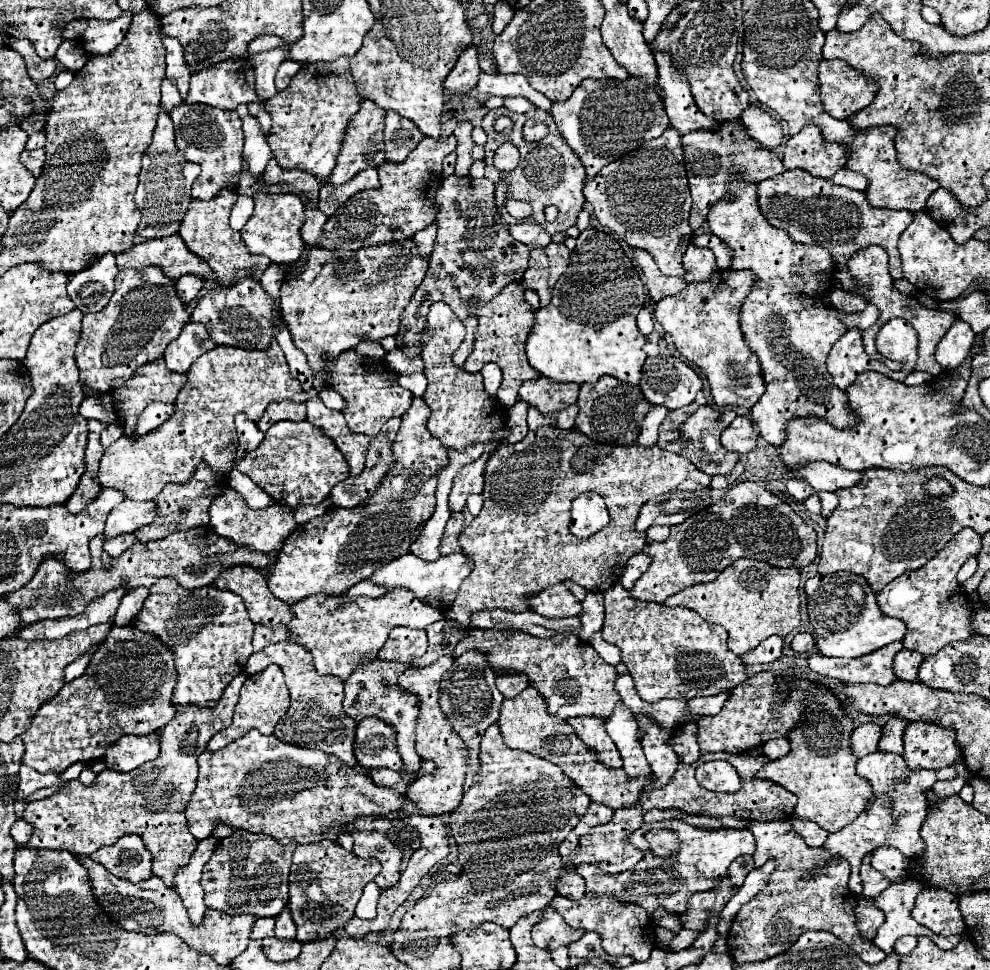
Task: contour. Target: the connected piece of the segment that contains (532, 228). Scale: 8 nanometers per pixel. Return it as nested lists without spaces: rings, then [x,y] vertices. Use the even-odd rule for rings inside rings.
[[[516,224],[508,228],[510,236],[522,244],[526,244],[530,250],[534,248],[544,248],[550,244],[550,236],[546,230],[542,230],[542,226],[538,224]]]

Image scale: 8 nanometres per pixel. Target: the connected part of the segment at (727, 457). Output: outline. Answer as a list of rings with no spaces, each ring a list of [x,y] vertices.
[[[696,402],[684,406],[684,408],[678,408],[678,410],[670,410],[664,424],[660,426],[660,440],[658,440],[658,446],[668,450],[668,452],[674,452],[674,454],[680,454],[684,458],[688,458],[698,470],[706,472],[708,476],[716,476],[716,474],[728,474],[734,464],[738,462],[738,454],[732,454],[728,452],[722,444],[720,444],[720,434],[728,428],[728,424],[736,418],[736,412],[734,410],[728,410],[728,408],[710,408],[708,404],[700,406]]]

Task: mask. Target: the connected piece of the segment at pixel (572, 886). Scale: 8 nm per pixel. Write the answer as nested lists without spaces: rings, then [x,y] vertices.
[[[568,872],[560,878],[558,886],[556,886],[558,894],[560,896],[566,896],[566,898],[572,898],[572,900],[578,900],[586,894],[586,886],[584,886],[584,878],[580,878],[576,872]]]

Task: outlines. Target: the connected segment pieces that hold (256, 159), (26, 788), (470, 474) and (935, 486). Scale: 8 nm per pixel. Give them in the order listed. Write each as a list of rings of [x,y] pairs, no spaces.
[[[244,104],[238,106],[238,114],[244,122],[244,138],[246,138],[244,160],[248,160],[252,174],[260,174],[266,168],[268,160],[272,158],[272,152],[266,144],[266,134],[260,130],[260,124],[256,122],[256,118],[248,114],[248,108]]]
[[[22,764],[18,778],[20,778],[20,782],[18,782],[18,792],[16,794],[18,794],[18,798],[26,798],[40,788],[56,784],[56,780],[60,780],[60,774],[40,774],[40,772]]]
[[[484,452],[476,462],[464,466],[460,470],[460,474],[456,474],[454,482],[452,482],[452,490],[450,490],[450,510],[452,512],[462,512],[462,508],[466,506],[466,498],[470,494],[480,494],[484,488],[484,470],[486,470],[486,462],[492,456],[492,452]]]
[[[932,478],[932,480],[928,480],[924,486],[926,486],[926,490],[928,490],[930,494],[934,494],[934,496],[952,494],[952,486],[950,486],[944,478]]]

